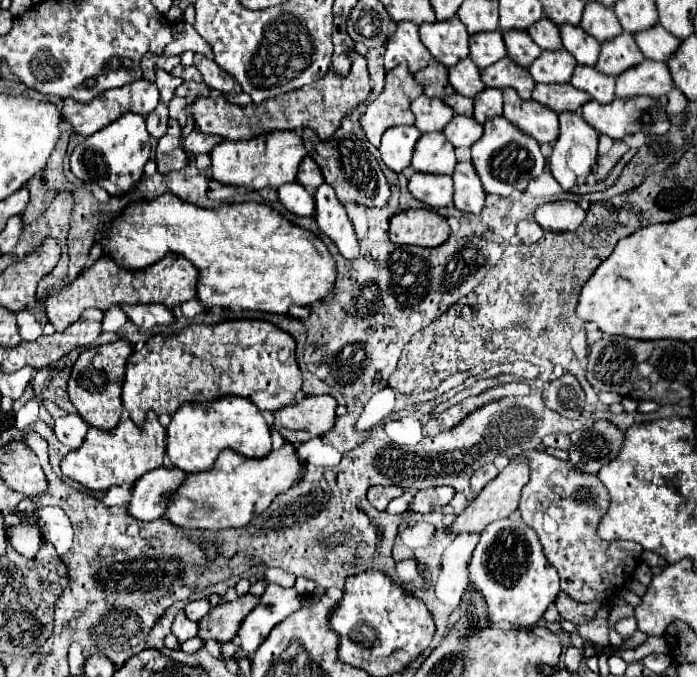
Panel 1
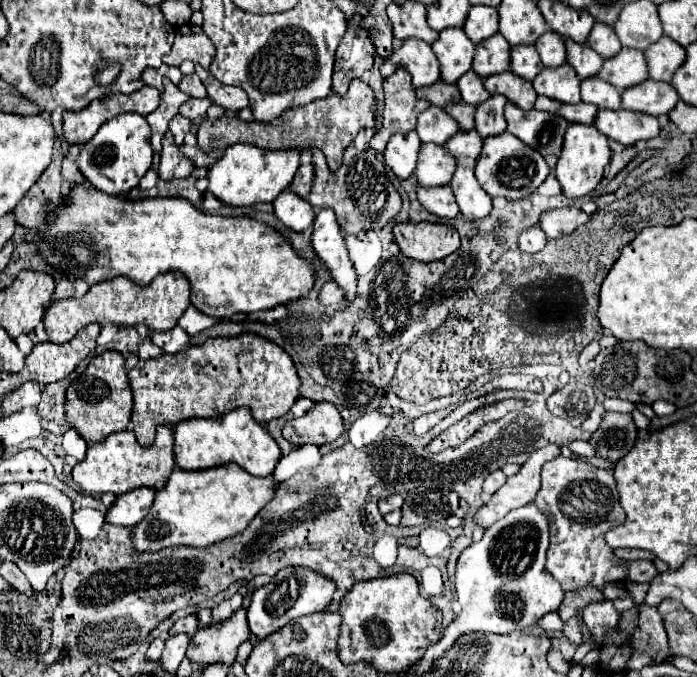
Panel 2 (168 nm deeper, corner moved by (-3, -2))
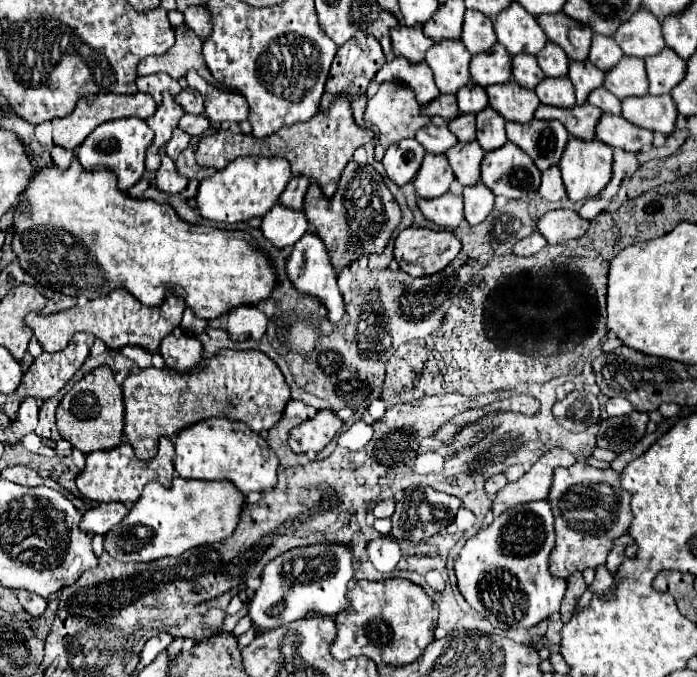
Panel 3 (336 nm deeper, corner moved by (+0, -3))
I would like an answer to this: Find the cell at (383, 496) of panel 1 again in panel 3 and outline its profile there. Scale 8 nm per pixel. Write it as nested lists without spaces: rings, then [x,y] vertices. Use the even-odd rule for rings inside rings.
[[[383,500],[373,510],[375,518],[391,518],[393,512],[395,512],[395,500]]]

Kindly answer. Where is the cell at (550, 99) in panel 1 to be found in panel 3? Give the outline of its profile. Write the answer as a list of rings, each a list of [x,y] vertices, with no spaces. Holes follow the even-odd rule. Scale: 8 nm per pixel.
[[[541,104],[535,112],[535,118],[537,120],[559,120],[573,138],[595,140],[595,126],[601,114],[603,112],[591,104],[583,104],[575,108],[553,108],[553,106]]]

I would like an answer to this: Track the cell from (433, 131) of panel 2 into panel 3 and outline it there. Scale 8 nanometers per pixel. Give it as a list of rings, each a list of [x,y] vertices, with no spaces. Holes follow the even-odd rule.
[[[439,116],[431,118],[431,124],[417,132],[417,142],[431,154],[445,154],[449,148],[457,144],[457,136],[449,132],[447,122]]]

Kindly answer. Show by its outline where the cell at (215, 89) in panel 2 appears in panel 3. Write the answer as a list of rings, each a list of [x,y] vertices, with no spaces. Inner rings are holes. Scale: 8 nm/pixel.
[[[213,88],[209,96],[205,96],[205,116],[211,122],[243,122],[247,120],[247,100],[241,94],[223,92]]]

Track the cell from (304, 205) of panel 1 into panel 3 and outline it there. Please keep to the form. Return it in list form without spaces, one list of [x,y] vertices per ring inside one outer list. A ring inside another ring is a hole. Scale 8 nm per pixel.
[[[275,204],[261,220],[261,232],[275,248],[293,246],[307,230],[309,224],[305,220],[305,214],[289,210],[281,204]]]

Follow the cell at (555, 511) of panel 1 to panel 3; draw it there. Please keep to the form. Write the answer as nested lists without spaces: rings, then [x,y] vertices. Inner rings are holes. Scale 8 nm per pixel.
[[[577,462],[571,468],[557,468],[549,502],[555,514],[557,546],[551,554],[551,574],[557,578],[569,578],[573,572],[597,568],[605,564],[613,540],[629,532],[633,512],[629,508],[631,494],[621,486],[621,474],[615,470],[599,470],[585,462]],[[603,484],[607,484],[607,498],[603,498]]]

